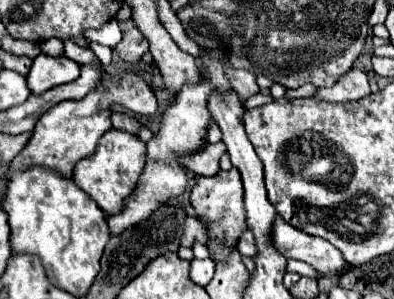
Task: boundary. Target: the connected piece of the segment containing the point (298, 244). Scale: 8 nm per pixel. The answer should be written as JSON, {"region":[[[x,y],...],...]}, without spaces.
{"region":[[[276,216],[276,226],[272,226],[272,242],[276,242],[276,250],[280,250],[284,258],[306,262],[328,278],[338,276],[338,270],[348,266],[342,254],[324,238],[304,234],[286,224],[280,216]]]}

